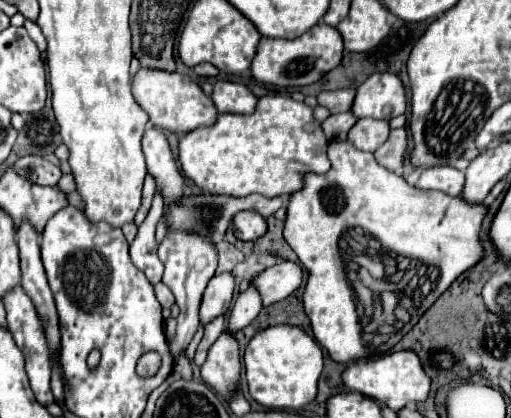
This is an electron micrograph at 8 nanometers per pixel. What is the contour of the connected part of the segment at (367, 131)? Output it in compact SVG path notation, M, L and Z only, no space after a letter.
M358 120L348 132L348 140L358 150L374 152L380 144L384 144L388 132L390 132L388 120Z

